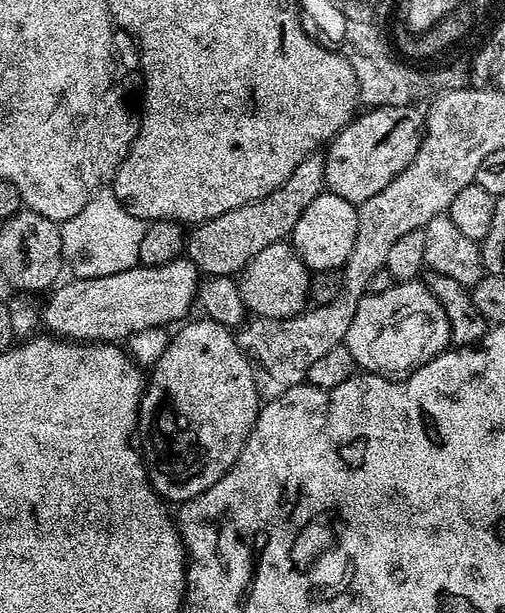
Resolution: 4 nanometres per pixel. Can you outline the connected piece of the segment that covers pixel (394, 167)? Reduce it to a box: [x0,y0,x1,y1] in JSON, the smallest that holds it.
[323,104,424,206]

